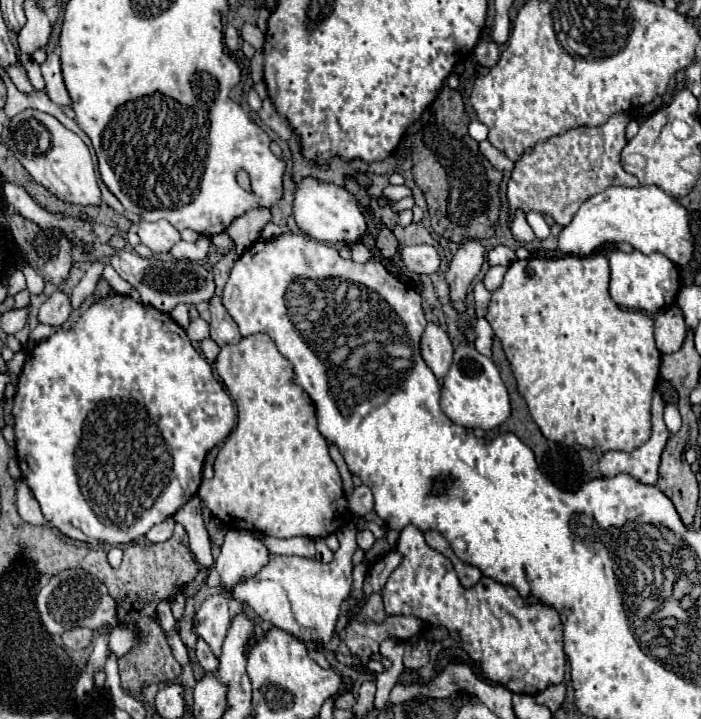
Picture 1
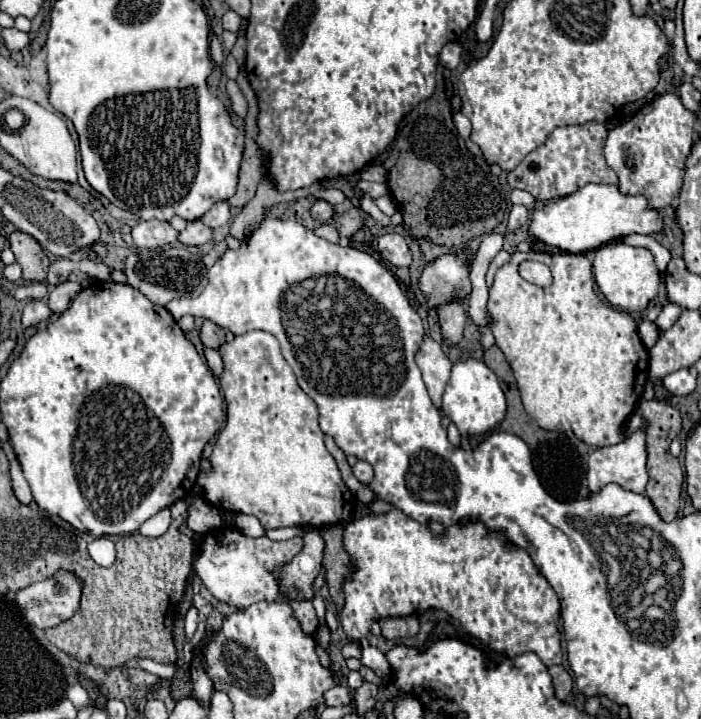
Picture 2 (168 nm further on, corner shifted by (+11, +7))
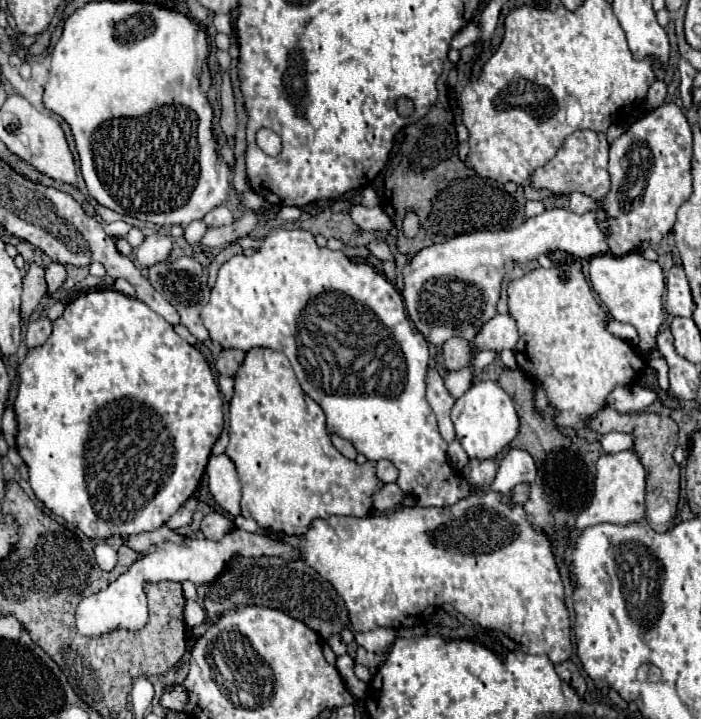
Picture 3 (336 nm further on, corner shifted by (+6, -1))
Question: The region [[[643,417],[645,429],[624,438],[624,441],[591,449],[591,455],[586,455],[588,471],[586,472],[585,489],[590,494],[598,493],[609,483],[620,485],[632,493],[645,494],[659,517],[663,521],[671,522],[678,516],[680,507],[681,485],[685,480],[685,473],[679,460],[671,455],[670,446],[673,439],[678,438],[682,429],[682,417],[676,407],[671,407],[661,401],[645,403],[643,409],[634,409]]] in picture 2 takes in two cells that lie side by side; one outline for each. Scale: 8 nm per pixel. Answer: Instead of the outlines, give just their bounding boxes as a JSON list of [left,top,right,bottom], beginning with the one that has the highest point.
[[634,401,685,522],[585,429,648,494]]

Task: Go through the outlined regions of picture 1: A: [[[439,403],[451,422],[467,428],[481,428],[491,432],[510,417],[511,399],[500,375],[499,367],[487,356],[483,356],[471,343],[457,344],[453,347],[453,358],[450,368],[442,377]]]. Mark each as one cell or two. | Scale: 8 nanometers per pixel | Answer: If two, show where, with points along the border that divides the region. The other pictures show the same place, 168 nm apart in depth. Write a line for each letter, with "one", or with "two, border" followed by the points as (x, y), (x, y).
A: one

